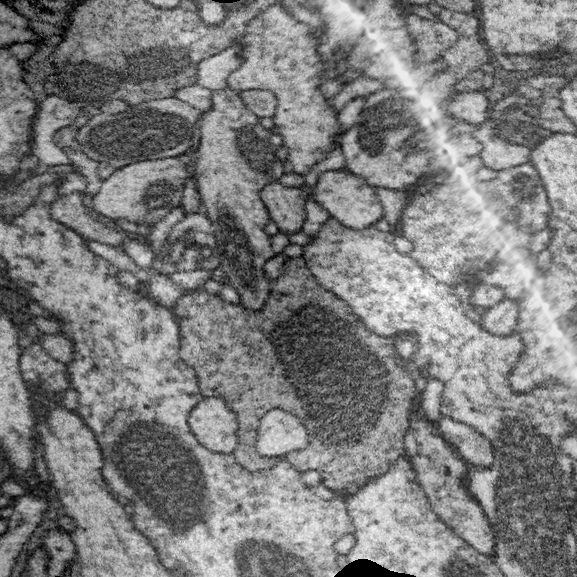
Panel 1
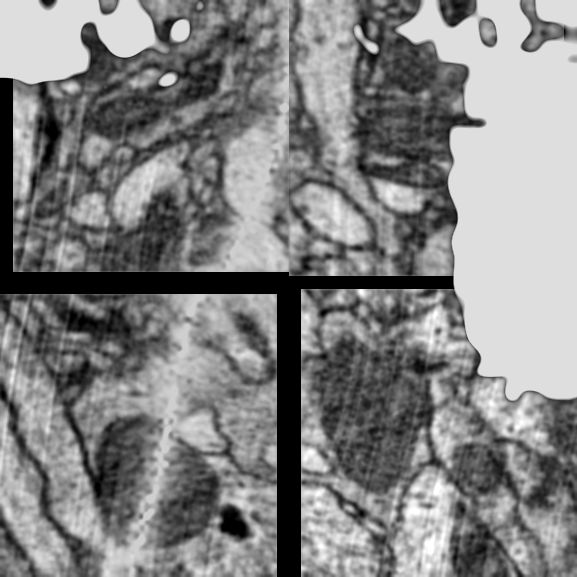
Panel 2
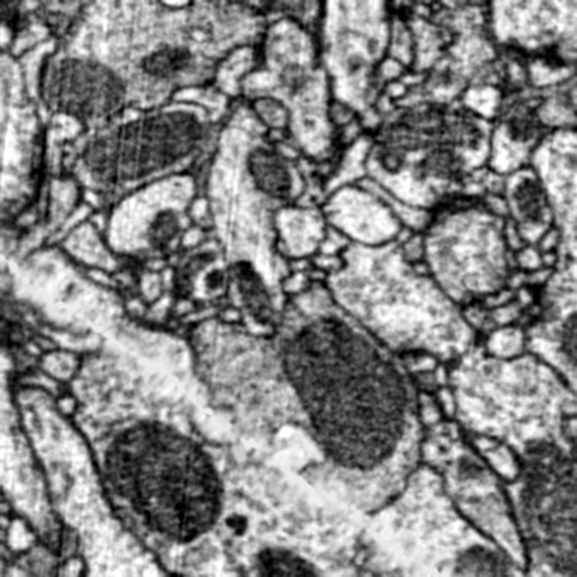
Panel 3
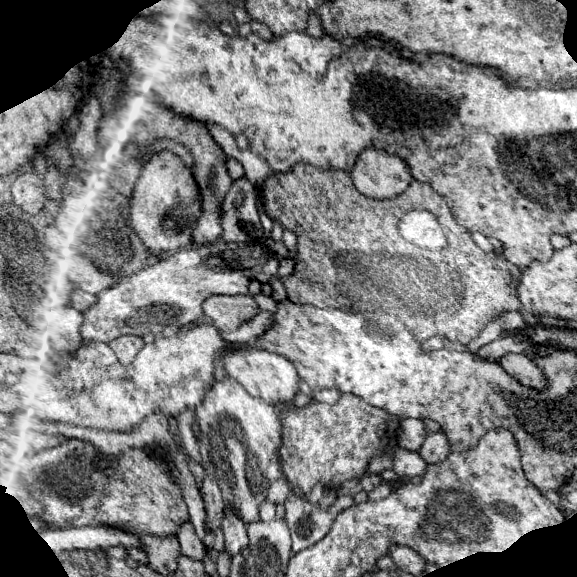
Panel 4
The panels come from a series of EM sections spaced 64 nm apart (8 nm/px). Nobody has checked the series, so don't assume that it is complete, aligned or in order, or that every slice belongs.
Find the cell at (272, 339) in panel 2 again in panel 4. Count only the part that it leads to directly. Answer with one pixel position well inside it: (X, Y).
(163, 294)

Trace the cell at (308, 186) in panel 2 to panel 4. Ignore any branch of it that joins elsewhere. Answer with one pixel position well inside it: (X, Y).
(271, 376)

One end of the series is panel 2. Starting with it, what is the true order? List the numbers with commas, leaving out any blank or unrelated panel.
2, 3, 1, 4

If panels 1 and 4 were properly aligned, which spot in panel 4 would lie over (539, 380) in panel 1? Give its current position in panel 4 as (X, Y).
(505, 460)

